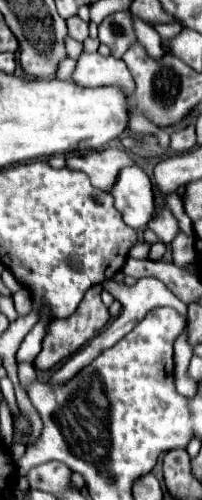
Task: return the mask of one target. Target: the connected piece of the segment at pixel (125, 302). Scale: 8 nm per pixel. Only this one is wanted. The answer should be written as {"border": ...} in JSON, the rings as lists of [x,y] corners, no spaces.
{"border":[[[148,277],[148,279],[140,279],[136,285],[132,285],[132,287],[128,287],[128,285],[118,285],[118,283],[114,283],[114,281],[106,281],[104,285],[102,285],[106,291],[110,291],[120,303],[122,303],[122,311],[120,311],[120,315],[108,325],[108,327],[104,327],[84,349],[80,349],[74,357],[70,357],[52,377],[50,377],[50,385],[66,385],[70,379],[74,379],[84,367],[88,367],[104,349],[108,349],[108,347],[112,347],[118,339],[122,339],[126,333],[130,333],[130,329],[134,329],[134,325],[152,309],[152,307],[174,307],[174,309],[178,309],[178,313],[182,313],[182,315],[186,315],[186,303],[182,303],[178,297],[174,297],[174,293],[170,293],[168,291],[168,287],[162,283],[162,281],[158,281],[158,279],[152,279],[152,277]]]}

